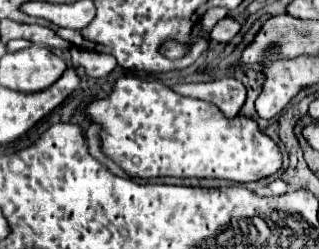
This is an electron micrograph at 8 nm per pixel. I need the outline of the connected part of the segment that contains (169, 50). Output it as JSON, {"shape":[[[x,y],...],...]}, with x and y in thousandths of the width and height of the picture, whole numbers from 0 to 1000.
{"shape":[[[527,165],[508,181],[508,213],[527,229],[527,237],[558,237],[583,213],[583,189],[564,181],[564,173],[545,173],[545,165]]]}

